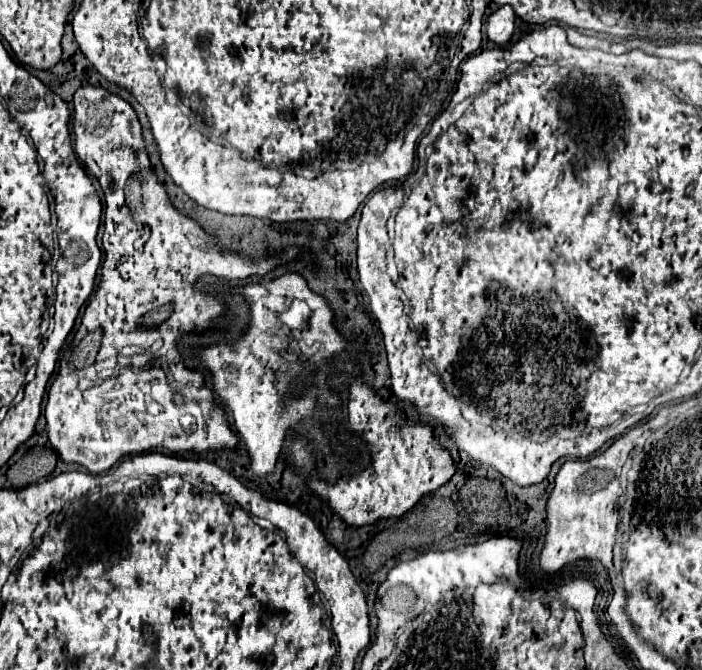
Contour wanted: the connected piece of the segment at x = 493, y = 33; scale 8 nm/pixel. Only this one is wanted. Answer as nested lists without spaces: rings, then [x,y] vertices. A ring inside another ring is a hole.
[[[508,5],[500,7],[498,11],[494,11],[486,21],[488,39],[492,43],[496,43],[496,45],[506,45],[512,39],[514,21],[516,21],[516,15]]]

